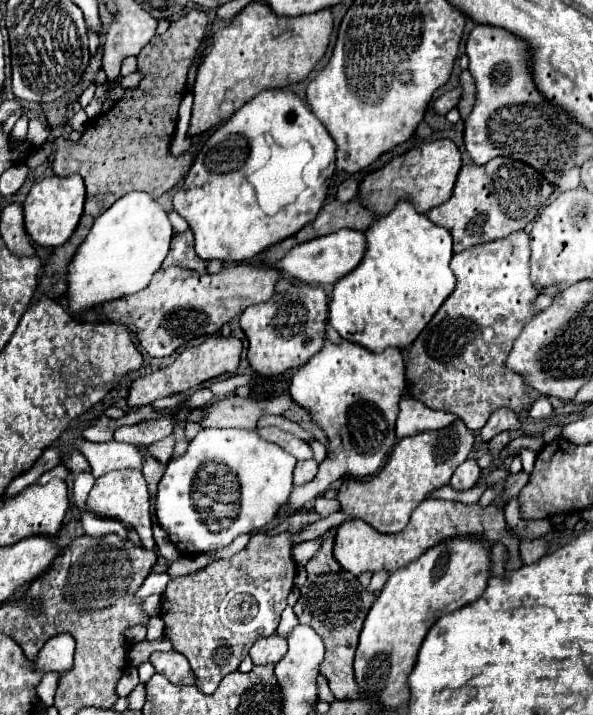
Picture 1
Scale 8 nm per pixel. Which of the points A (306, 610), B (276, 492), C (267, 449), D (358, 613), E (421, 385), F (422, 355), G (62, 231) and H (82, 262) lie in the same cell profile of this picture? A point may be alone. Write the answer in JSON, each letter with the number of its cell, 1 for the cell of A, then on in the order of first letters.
{"A":1,"B":2,"C":2,"D":1,"E":3,"F":3,"G":4,"H":5}

